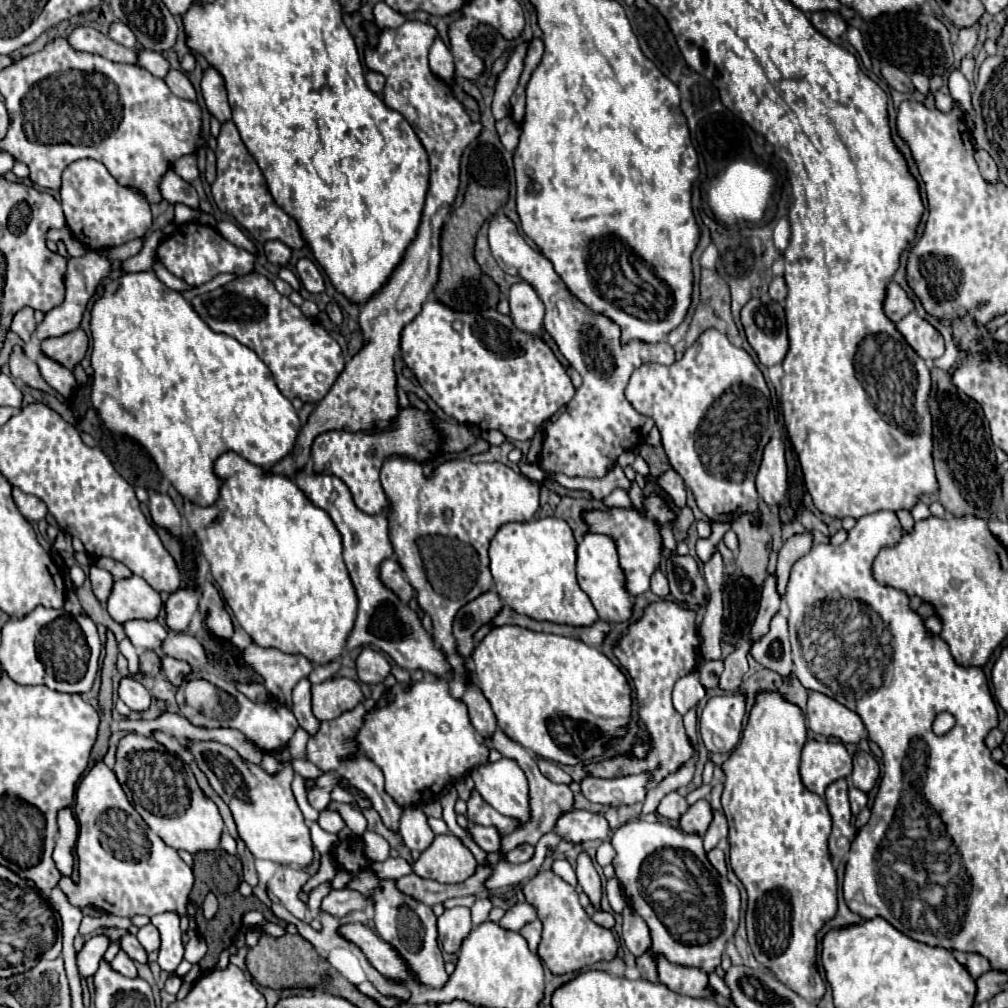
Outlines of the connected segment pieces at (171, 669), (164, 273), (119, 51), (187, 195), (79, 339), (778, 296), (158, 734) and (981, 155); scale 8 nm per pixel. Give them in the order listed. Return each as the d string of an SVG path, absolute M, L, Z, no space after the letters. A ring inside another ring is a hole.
M162 657L162 667L160 671L166 675L166 679L174 685L174 687L180 687L182 681L190 675L190 665L186 661L178 661L174 657Z
M158 259L154 261L154 273L156 273L156 277L158 277L168 289L174 289L174 291L184 291L184 289L188 289L188 285L182 283L182 279L174 277Z
M76 27L70 33L68 43L76 51L96 53L110 61L120 61L120 63L134 63L134 55L136 55L136 51L130 51L130 49L114 43L110 37L102 35L100 31L92 29L92 27Z
M172 169L164 175L162 183L160 183L160 191L162 191L162 197L168 201L168 203L184 203L192 209L198 209L198 195L196 195L196 189L182 181Z
M76 329L72 333L66 333L56 339L44 339L42 351L62 363L68 369L74 369L88 351L88 335L82 329Z
M774 277L774 279L772 279L772 283L770 283L770 289L768 289L768 293L770 293L770 297L772 297L774 301L778 301L778 303L784 303L784 299L786 299L786 293L788 293L788 289L786 289L786 283L784 283L784 277Z
M154 731L154 739L158 741L158 743L162 743L168 751L172 751L172 753L180 753L180 751L188 751L188 747L184 745L184 743L180 743L178 739L174 739L172 735L168 735L168 733L162 733L162 731Z
M976 151L976 163L978 163L978 167L980 167L982 177L984 177L988 183L998 183L996 163L994 163L994 159L992 159L986 151Z

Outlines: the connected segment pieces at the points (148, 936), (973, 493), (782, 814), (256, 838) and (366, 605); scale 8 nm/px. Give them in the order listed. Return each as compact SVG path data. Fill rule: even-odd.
M152 923L140 927L140 931L138 931L136 937L138 937L138 941L142 943L142 947L146 947L148 953L160 947L160 933L158 933L158 929L156 929Z
M932 371L932 397L930 397L930 411L934 417L934 465L940 483L940 503L952 517L980 517L990 519L992 513L998 511L1002 505L1002 487L1000 475L996 467L996 457L990 447L990 429L988 421L972 401L972 407L966 407L962 399L958 399L958 391L952 385L946 371L940 373Z
M766 691L766 693L760 693L758 695L758 701L754 705L754 709L750 711L750 719L748 719L748 725L744 729L744 735L742 735L742 741L740 745L736 747L736 751L732 753L732 757L722 765L724 773L726 773L726 779L724 779L724 793L722 793L722 807L724 807L724 813L728 817L728 823L730 823L730 835L728 835L728 841L730 841L730 865L736 873L736 877L744 883L746 887L746 893L748 893L748 907L746 907L746 931L748 931L748 943L752 947L752 953L756 957L756 961L774 977L778 979L780 983L788 985L792 991L796 991L798 995L802 995L804 999L810 999L810 1001L816 1001L816 999L822 999L826 987L824 987L824 981L816 969L816 945L818 945L818 931L822 929L822 925L830 919L836 917L836 907L838 907L838 899L836 899L836 869L832 865L832 859L830 859L830 853L828 853L828 835L830 835L830 827L832 827L832 819L830 819L830 813L828 813L828 807L826 807L826 801L822 797L818 797L816 793L810 793L804 785L802 785L802 779L800 779L800 773L798 773L798 763L800 763L800 751L806 743L806 725L804 725L804 717L800 713L798 707L794 707L792 703L788 703L786 699L782 699L782 695L774 693L774 691Z
M214 741L192 743L190 755L206 773L214 791L230 807L234 821L238 825L238 833L256 859L268 859L274 863L298 865L298 867L306 867L312 863L314 845L310 839L310 829L290 789L290 783L294 779L292 763L282 767L282 771L276 777L272 777L266 775L258 765L244 761L228 745Z
M298 473L294 481L316 507L324 509L330 515L344 541L344 563L358 593L358 619L348 637L346 649L374 645L382 649L382 653L390 655L406 671L422 669L426 675L434 675L448 681L454 679L454 669L450 667L446 653L434 643L432 635L422 627L420 615L414 609L410 609L410 605L400 601L400 597L392 589L388 589L380 579L380 563L394 555L394 549L388 539L386 515L378 513L376 517L370 517L362 513L354 505L348 487L338 477Z

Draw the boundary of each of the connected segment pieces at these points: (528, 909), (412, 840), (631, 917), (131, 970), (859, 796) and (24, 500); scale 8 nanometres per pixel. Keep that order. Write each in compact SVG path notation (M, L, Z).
M516 903L500 919L500 927L508 929L508 931L520 931L526 923L530 923L534 919L536 919L536 909L530 903Z
M408 807L400 819L400 835L408 849L424 851L434 841L434 833L428 825L428 819L420 807Z
M630 907L624 909L622 917L624 917L624 927L622 927L624 945L628 947L630 953L634 953L638 957L650 947L650 929L646 927L646 923L640 915L634 915L634 911Z
M120 949L118 955L114 957L112 967L114 967L118 973L122 973L122 975L130 975L130 977L138 975L138 973L136 973L136 967L134 967L134 961L132 961L132 959L122 951L122 949Z
M850 787L850 805L852 805L852 813L854 813L854 815L858 815L858 813L866 807L866 803L868 803L866 793L858 791L856 787Z
M18 487L12 489L12 497L14 497L14 503L18 505L20 513L22 513L28 521L40 521L40 519L46 517L46 513L48 513L48 511L46 511L46 505L44 505L38 497L26 495L26 493L22 493Z

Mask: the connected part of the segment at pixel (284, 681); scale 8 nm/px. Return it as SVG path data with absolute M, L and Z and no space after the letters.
M250 645L242 651L242 659L248 669L258 673L266 689L280 701L292 707L292 689L308 673L314 669L312 663L302 655L286 655L278 649L262 649L258 645Z

